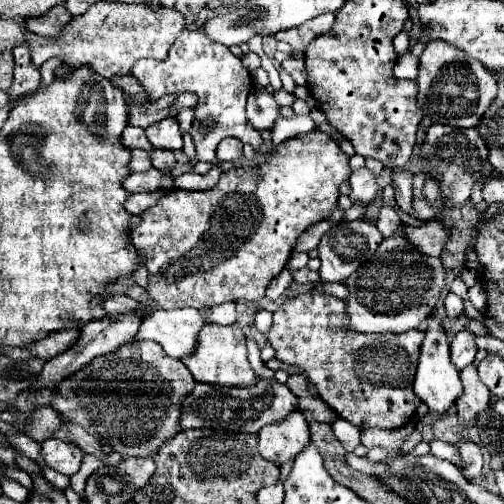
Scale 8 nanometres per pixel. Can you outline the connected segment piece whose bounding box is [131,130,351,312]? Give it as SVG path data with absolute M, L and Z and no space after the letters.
M315 130L289 138L271 150L267 160L257 164L255 170L227 170L221 174L215 188L205 192L169 190L155 206L141 214L141 224L131 228L131 242L141 252L145 268L149 272L147 294L153 300L153 308L145 306L145 312L175 310L175 308L201 308L217 306L223 302L251 300L257 302L265 296L267 284L285 268L297 238L321 220L329 220L339 208L339 188L349 180L349 156L339 144Z

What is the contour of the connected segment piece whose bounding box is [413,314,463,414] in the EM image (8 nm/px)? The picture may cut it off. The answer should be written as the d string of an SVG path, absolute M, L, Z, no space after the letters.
M431 314L427 318L427 324L429 326L425 330L425 340L423 340L421 350L419 350L419 364L417 364L417 374L415 374L413 390L429 406L429 410L443 414L461 396L463 384L459 380L457 368L449 360L449 340L447 340L447 332L443 328L443 320L441 318L435 318Z

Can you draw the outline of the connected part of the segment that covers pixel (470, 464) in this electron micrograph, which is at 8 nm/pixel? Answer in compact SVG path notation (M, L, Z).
M459 440L459 442L455 442L455 448L457 448L459 456L463 458L463 466L459 466L459 470L471 482L483 470L481 448L475 442L471 442L471 440Z

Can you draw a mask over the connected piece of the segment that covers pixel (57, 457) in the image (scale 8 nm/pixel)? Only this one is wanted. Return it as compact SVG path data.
M47 438L45 442L41 442L41 456L49 468L65 476L73 476L83 460L83 454L81 450L77 450L77 446L59 438Z

